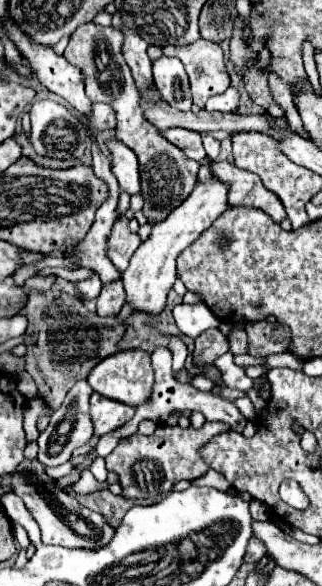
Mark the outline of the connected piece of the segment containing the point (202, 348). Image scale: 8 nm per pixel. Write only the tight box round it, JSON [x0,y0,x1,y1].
[193,328,229,366]

